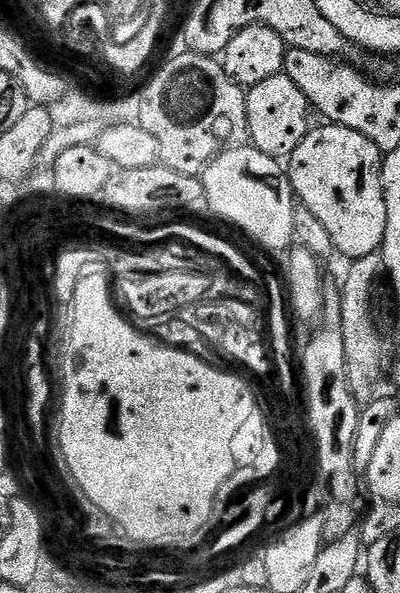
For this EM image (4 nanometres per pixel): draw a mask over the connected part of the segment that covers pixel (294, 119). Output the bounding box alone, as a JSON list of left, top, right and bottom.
[245,72,311,159]

